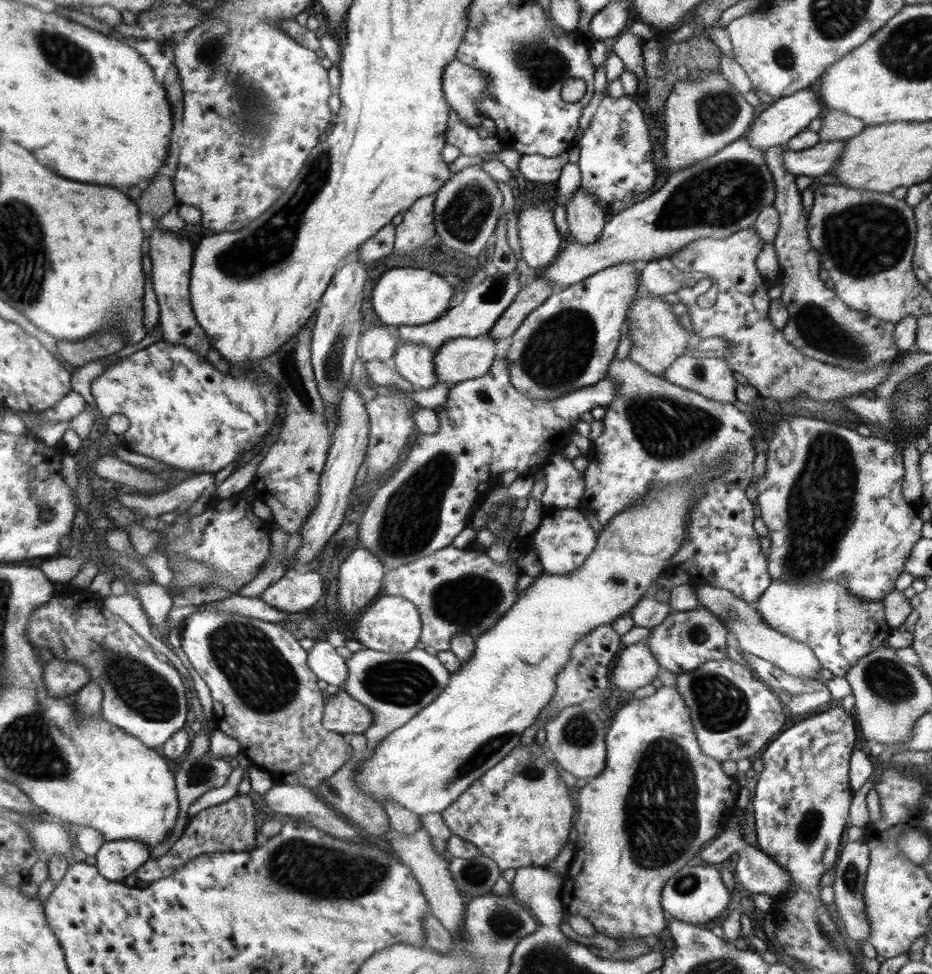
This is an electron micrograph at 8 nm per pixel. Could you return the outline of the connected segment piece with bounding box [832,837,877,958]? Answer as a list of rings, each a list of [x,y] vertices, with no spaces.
[[[865,837],[856,840],[844,847],[842,854],[837,858],[836,870],[834,870],[834,883],[832,888],[834,890],[834,906],[838,910],[841,919],[843,920],[842,926],[846,930],[849,938],[860,942],[862,951],[870,958],[876,957],[875,948],[867,942],[868,935],[870,934],[870,925],[867,922],[867,914],[865,911],[864,902],[864,885],[867,878],[867,868],[869,865],[869,840]]]

